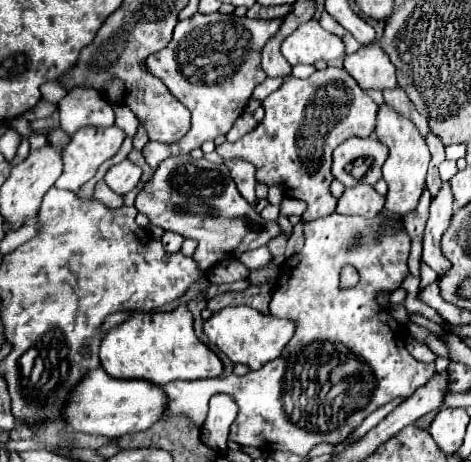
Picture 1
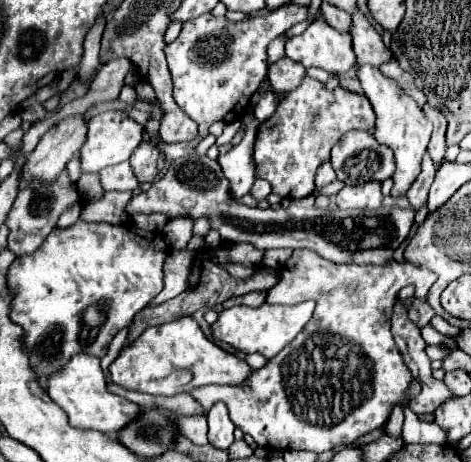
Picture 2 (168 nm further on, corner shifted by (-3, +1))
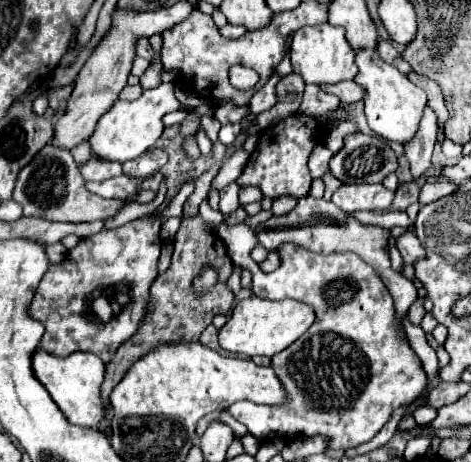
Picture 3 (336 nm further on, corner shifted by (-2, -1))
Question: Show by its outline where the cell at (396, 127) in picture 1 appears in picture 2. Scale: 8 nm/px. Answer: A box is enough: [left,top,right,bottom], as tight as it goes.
[356,65,432,197]

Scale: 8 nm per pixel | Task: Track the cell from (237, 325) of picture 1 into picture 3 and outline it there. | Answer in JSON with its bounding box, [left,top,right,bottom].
[219,297,315,357]

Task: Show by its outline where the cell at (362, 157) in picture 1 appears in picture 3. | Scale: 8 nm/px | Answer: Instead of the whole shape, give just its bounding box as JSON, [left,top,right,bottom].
[329,133,397,183]

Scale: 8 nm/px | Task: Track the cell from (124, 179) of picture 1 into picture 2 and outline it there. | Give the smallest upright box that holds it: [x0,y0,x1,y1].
[98,161,138,191]

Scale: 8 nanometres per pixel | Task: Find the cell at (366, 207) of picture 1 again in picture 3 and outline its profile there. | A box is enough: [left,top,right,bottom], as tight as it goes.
[331,185,393,213]

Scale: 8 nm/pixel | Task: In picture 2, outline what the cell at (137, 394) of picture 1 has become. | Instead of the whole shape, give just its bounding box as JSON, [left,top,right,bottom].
[48,353,140,435]

